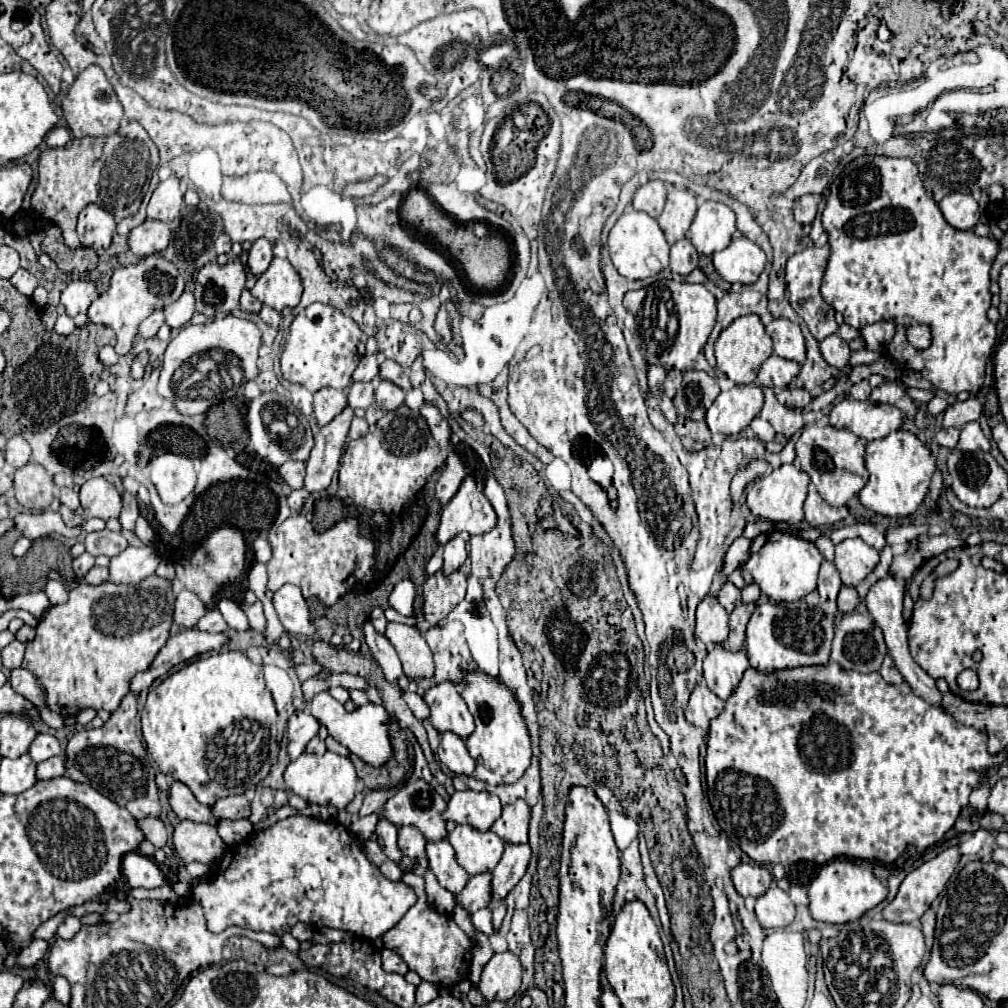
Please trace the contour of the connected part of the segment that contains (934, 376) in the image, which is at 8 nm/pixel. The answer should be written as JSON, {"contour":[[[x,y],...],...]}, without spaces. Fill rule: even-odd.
{"contour":[[[863,155],[863,157],[857,157],[853,159],[843,171],[839,177],[835,177],[835,181],[831,183],[831,191],[829,191],[829,197],[827,197],[827,203],[825,203],[825,209],[821,213],[821,223],[823,223],[823,229],[825,233],[829,235],[829,247],[831,247],[831,255],[829,255],[829,263],[827,263],[827,269],[825,269],[825,275],[823,275],[823,283],[821,283],[821,295],[823,299],[835,309],[839,311],[843,317],[845,317],[845,323],[851,325],[851,327],[863,327],[863,325],[871,325],[871,323],[877,323],[877,321],[891,321],[895,325],[895,335],[893,339],[889,341],[887,345],[887,353],[905,369],[913,369],[913,371],[919,371],[923,373],[925,379],[929,379],[937,391],[943,391],[947,395],[959,395],[963,391],[977,391],[981,389],[983,385],[983,379],[985,379],[985,365],[987,365],[987,359],[991,355],[991,349],[995,345],[995,325],[987,319],[987,309],[991,307],[991,293],[989,293],[989,271],[991,271],[991,265],[999,253],[999,241],[993,239],[993,237],[979,237],[975,235],[971,229],[969,231],[961,231],[961,229],[955,229],[951,227],[941,209],[937,207],[935,199],[925,191],[923,187],[923,181],[919,177],[919,171],[917,171],[917,165],[909,159],[909,157],[901,157],[901,159],[893,159],[893,157],[883,157],[883,155]],[[919,323],[925,323],[931,327],[931,335],[933,335],[933,341],[931,341],[931,347],[925,349],[925,351],[917,351],[915,347],[909,345],[907,341],[907,327],[911,325],[919,325]]]}

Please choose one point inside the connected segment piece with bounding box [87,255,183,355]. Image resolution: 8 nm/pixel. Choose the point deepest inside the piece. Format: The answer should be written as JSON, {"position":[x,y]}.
{"position":[134,291]}

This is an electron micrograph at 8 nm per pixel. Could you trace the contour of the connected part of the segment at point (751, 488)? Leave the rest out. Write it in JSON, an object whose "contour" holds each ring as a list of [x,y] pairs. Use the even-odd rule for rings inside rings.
{"contour":[[[781,465],[769,475],[763,475],[747,485],[747,507],[755,517],[769,519],[773,523],[799,523],[803,521],[803,501],[807,497],[809,475],[797,465]]]}

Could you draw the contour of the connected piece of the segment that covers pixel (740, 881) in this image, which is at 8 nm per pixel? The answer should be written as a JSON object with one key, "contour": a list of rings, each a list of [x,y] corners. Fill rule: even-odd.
{"contour":[[[739,863],[737,867],[731,869],[731,879],[733,879],[735,889],[737,889],[739,895],[759,897],[769,889],[769,885],[773,881],[773,875],[765,865]]]}

